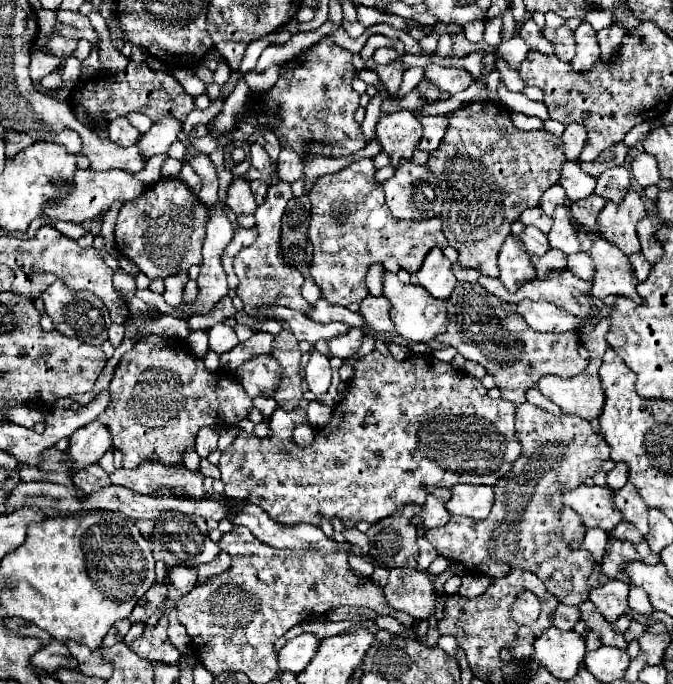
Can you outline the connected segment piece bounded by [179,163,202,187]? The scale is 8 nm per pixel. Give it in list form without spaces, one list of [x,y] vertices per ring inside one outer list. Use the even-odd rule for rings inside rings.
[[[183,163],[183,167],[181,167],[179,179],[181,179],[183,183],[187,183],[189,187],[195,187],[195,185],[202,184],[201,179],[197,177],[197,173],[193,171],[193,167],[191,167],[191,165],[185,165],[185,163]]]

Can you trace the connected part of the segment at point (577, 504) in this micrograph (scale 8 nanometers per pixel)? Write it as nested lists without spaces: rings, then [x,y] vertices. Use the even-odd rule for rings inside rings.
[[[579,485],[563,493],[563,503],[579,513],[587,527],[599,527],[609,533],[623,517],[613,509],[613,491],[599,485]]]

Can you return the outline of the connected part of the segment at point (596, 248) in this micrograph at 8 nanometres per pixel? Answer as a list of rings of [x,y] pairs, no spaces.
[[[597,235],[593,239],[589,255],[595,263],[595,277],[591,279],[589,289],[593,297],[605,299],[607,295],[625,295],[635,303],[643,303],[635,291],[637,279],[631,273],[629,257],[623,255],[621,249],[617,249],[615,245]]]

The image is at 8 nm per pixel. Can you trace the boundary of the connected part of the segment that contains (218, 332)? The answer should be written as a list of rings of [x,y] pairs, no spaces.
[[[217,323],[209,329],[209,349],[215,351],[217,355],[231,351],[237,343],[239,343],[239,339],[237,339],[235,331],[231,327],[227,327],[225,323]]]

